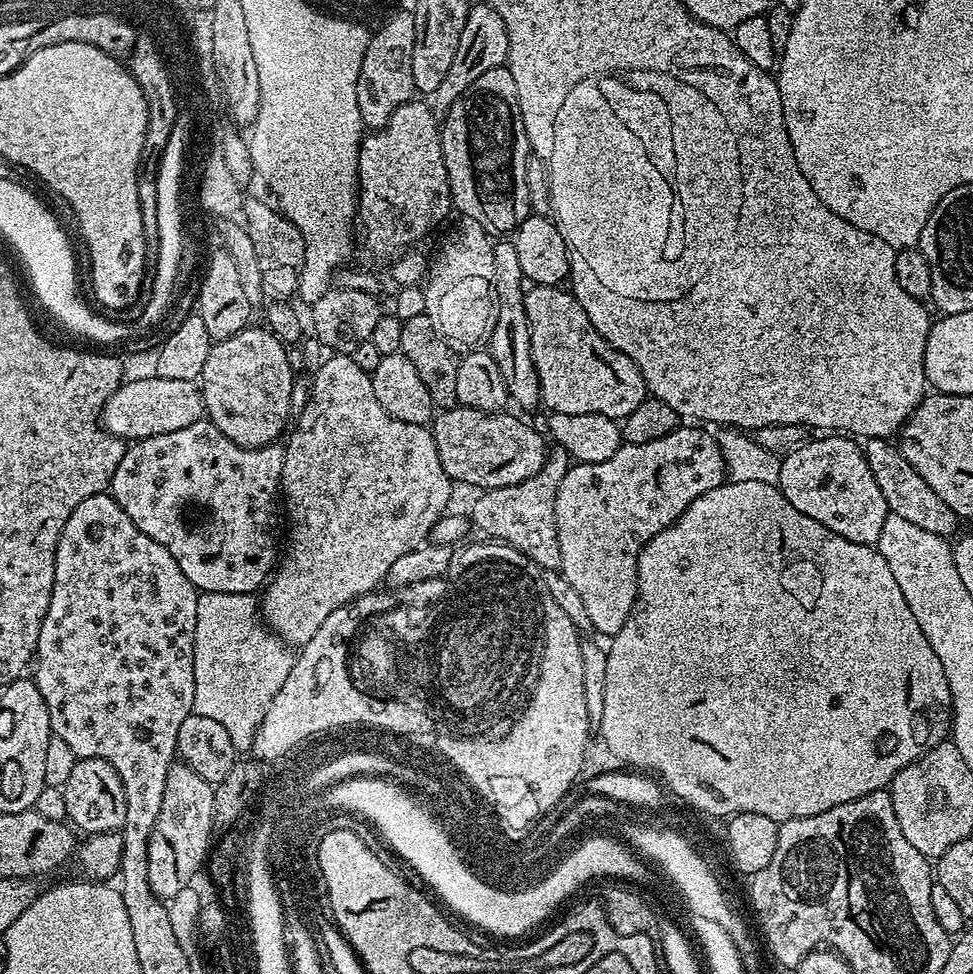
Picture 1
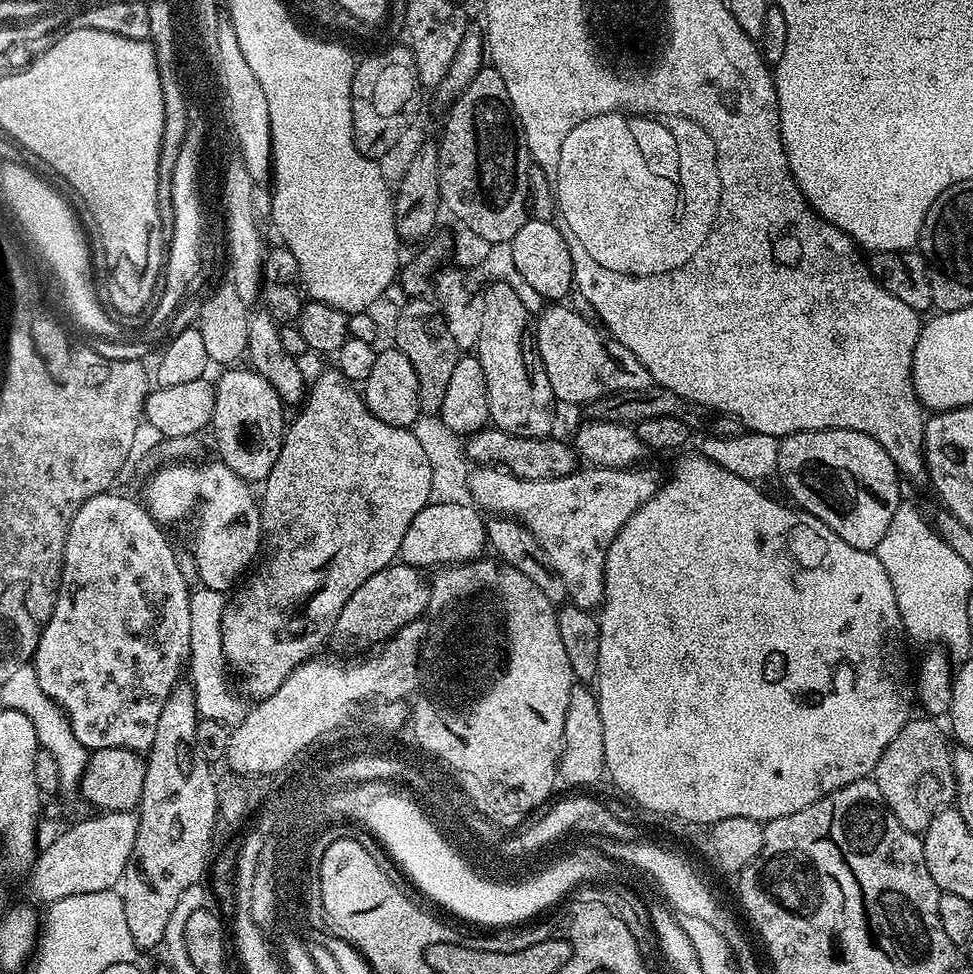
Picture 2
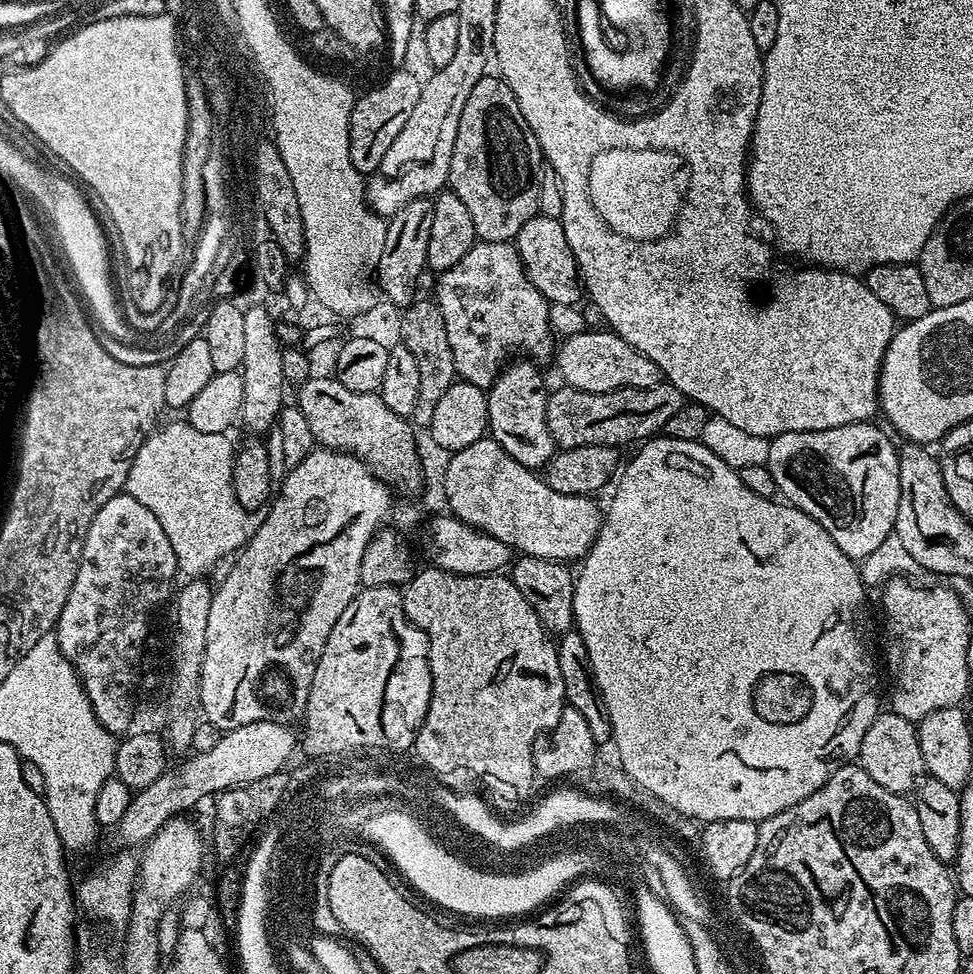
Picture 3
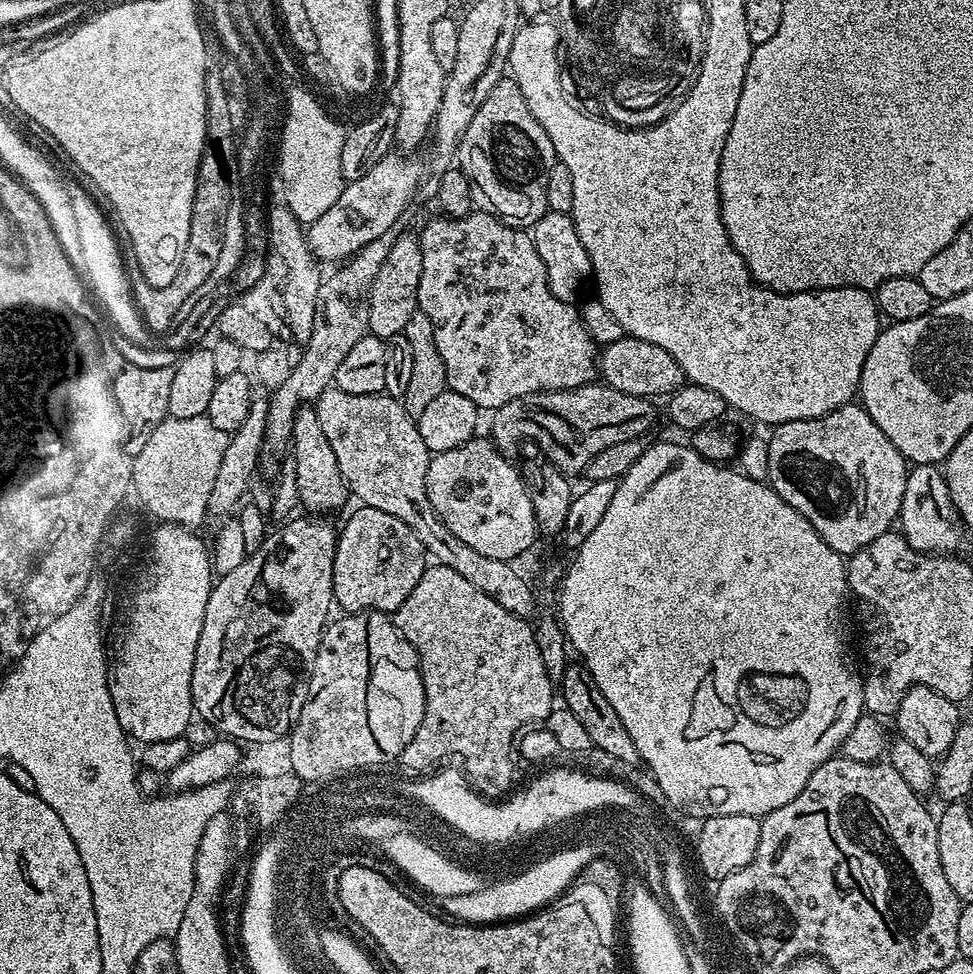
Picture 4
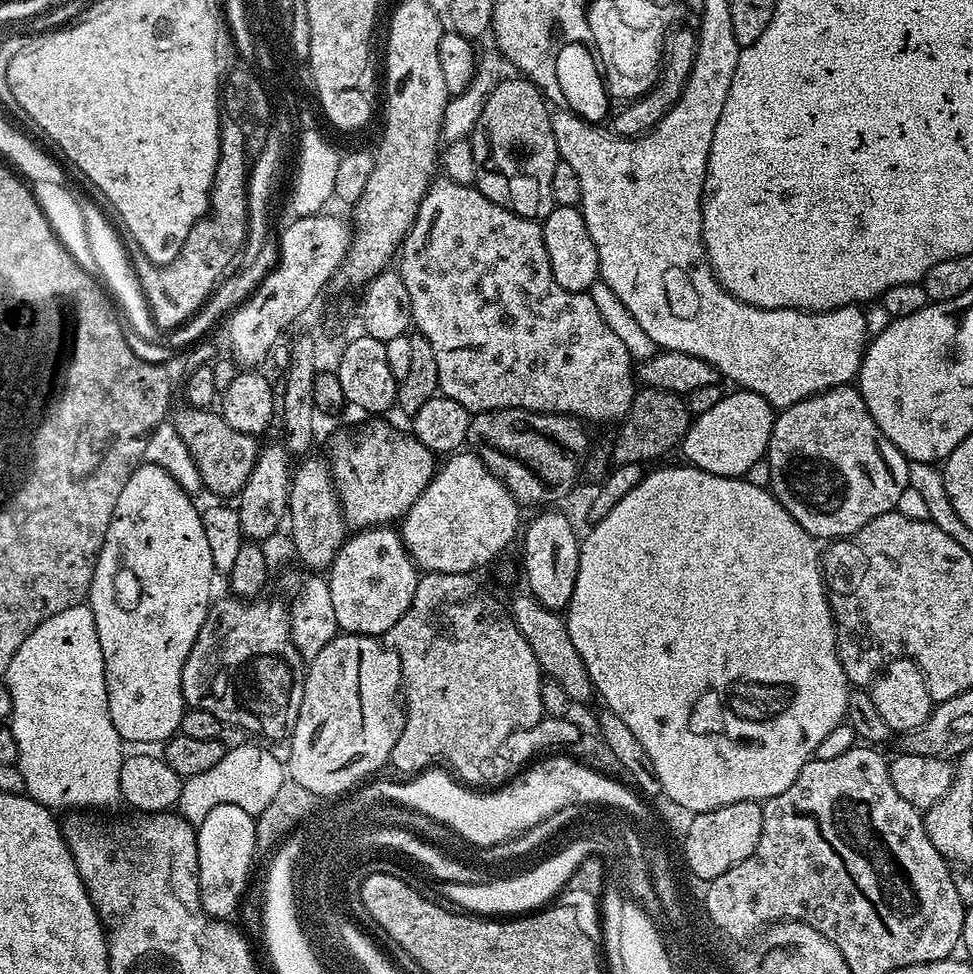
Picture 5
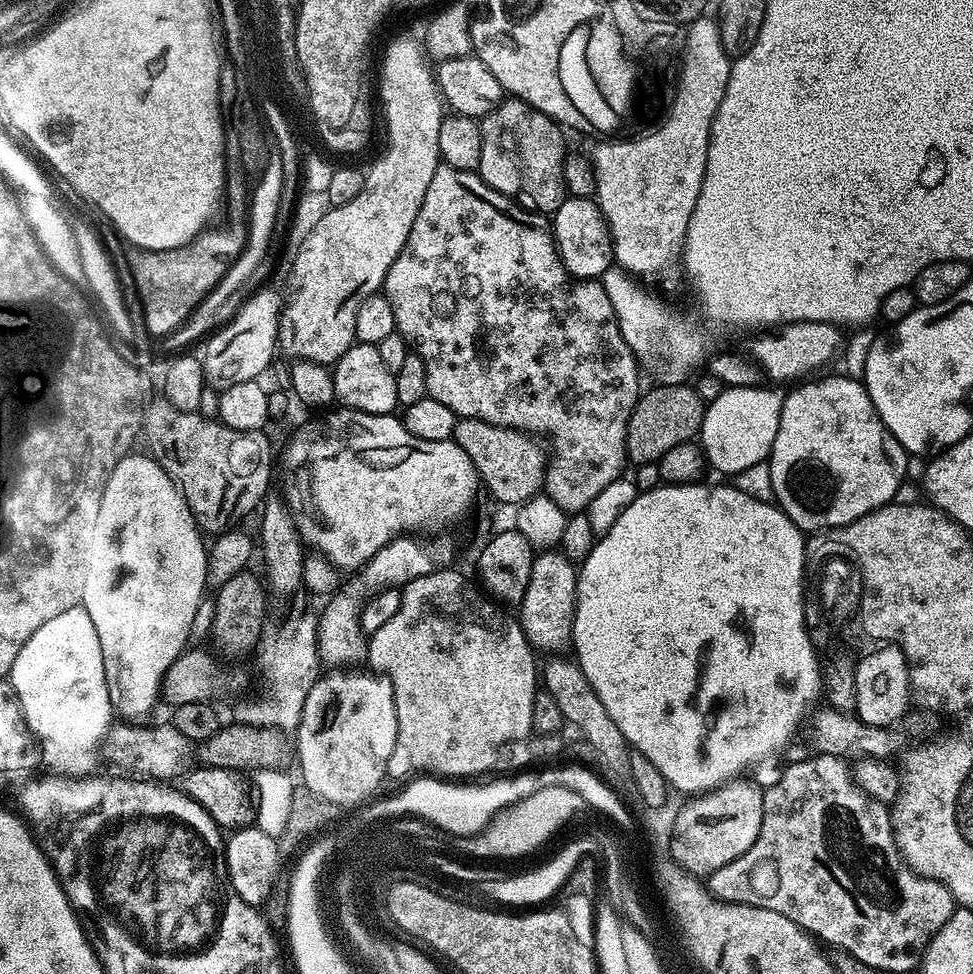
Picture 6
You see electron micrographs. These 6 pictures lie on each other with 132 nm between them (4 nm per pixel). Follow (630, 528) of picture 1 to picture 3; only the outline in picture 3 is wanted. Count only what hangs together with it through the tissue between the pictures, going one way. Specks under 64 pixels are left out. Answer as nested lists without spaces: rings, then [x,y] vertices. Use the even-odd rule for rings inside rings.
[[[491,438],[479,440],[451,453],[444,478],[444,494],[447,511],[451,515],[504,542],[512,548],[513,553],[534,558],[561,562],[583,561],[584,555],[596,541],[602,519],[601,505],[599,508],[592,496],[571,496],[558,494],[558,490],[550,490],[547,480],[537,475],[533,469],[522,466],[522,462],[514,462],[514,458],[510,458],[510,454],[502,450],[500,443]]]

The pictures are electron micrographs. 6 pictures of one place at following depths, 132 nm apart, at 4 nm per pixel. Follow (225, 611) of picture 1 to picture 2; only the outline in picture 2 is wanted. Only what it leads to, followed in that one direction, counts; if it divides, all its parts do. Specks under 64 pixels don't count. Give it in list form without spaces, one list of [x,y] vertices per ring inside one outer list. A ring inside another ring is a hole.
[[[200,586],[193,591],[190,598],[190,654],[186,670],[188,674],[192,674],[190,683],[194,690],[197,713],[205,720],[235,726],[244,720],[246,703],[244,704],[245,697],[228,685],[230,665],[224,657],[220,637],[220,616],[224,612],[225,603],[225,593],[218,590]]]

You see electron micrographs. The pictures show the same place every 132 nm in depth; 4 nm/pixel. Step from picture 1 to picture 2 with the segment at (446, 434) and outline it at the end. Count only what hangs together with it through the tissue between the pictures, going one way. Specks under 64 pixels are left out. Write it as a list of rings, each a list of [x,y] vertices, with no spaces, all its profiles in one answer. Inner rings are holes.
[[[485,426],[467,437],[466,455],[469,461],[477,465],[495,464],[505,468],[507,472],[513,472],[518,478],[527,480],[562,478],[577,471],[578,455],[571,443],[563,444],[562,441],[556,439],[518,438],[514,434],[506,434],[497,428]]]

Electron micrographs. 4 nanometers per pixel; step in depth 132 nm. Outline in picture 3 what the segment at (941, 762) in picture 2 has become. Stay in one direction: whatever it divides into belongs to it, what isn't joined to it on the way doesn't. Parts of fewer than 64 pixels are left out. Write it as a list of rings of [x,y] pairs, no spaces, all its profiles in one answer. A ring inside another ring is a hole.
[[[886,710],[876,716],[862,738],[857,761],[860,768],[866,770],[870,778],[892,793],[905,795],[915,789],[916,784],[925,775],[924,759],[918,738],[915,723],[909,718]]]

